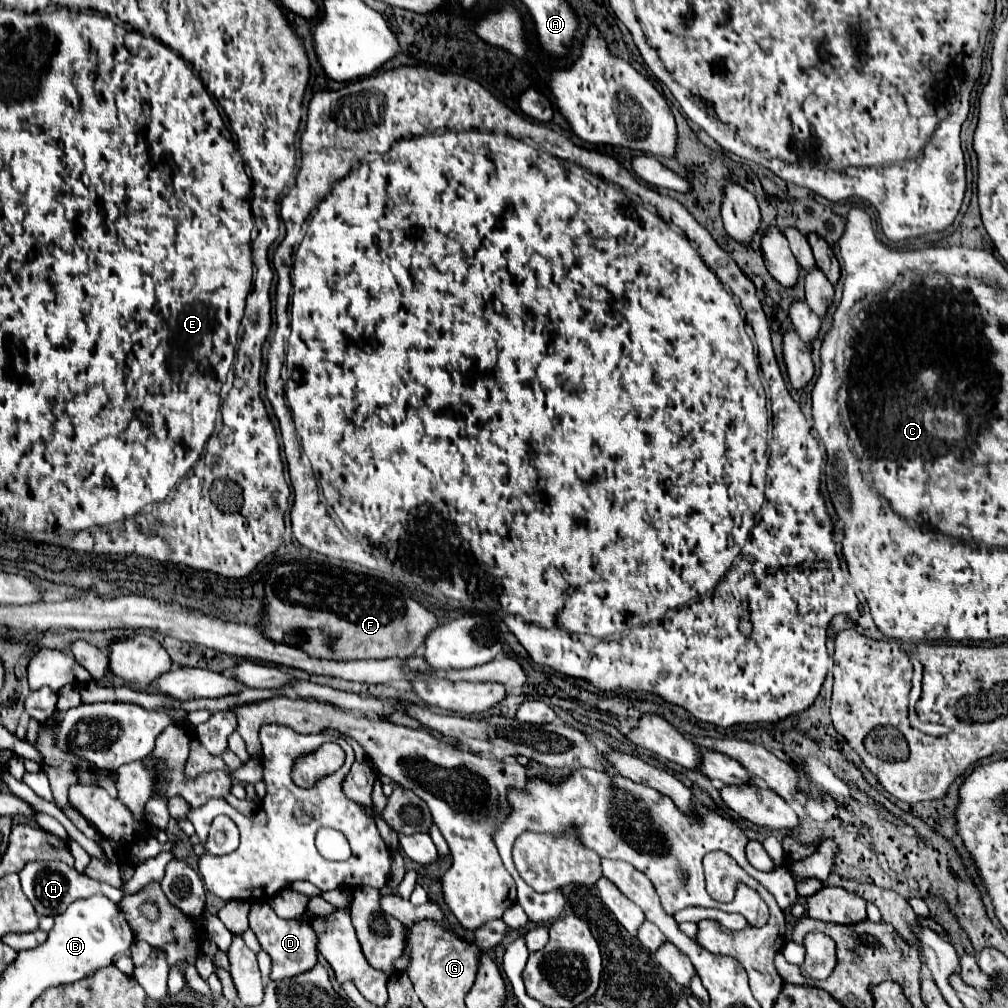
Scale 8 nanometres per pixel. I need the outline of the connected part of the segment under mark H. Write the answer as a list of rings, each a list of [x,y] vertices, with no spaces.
[[[30,862],[20,872],[20,882],[22,882],[24,894],[34,904],[34,908],[40,916],[58,916],[72,902],[76,902],[80,898],[90,898],[94,894],[104,894],[106,898],[110,898],[116,904],[122,898],[122,892],[118,888],[114,888],[110,884],[104,884],[104,882],[98,882],[98,880],[92,880],[90,876],[78,874],[74,868],[66,866],[64,862]]]

